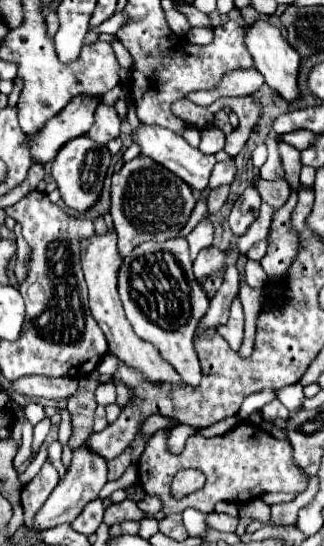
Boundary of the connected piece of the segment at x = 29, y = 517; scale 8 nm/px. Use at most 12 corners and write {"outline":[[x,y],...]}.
{"outline":[[45,462],[23,486],[25,526],[33,530],[35,514],[59,482],[57,470]]}

